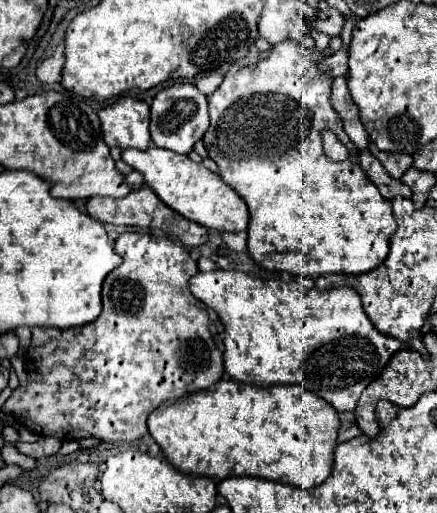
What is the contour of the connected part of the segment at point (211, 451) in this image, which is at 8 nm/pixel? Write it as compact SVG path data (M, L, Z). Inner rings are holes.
M221 379L211 389L163 403L149 415L147 427L167 461L181 473L217 481L247 475L313 489L331 473L339 415L301 385L263 389Z

